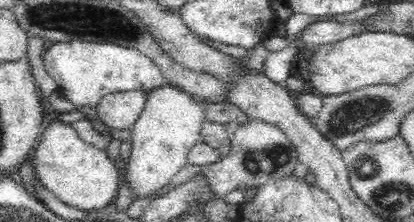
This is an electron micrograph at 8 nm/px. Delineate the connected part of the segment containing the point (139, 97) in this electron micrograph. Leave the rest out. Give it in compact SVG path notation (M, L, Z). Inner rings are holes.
M129 90L103 96L96 107L96 118L111 130L132 129L144 108L147 93Z

